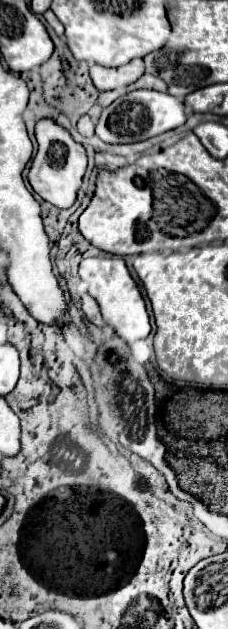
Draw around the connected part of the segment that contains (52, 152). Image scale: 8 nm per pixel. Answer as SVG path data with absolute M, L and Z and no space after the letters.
M43 118L35 124L35 138L37 138L39 150L29 170L29 182L43 200L51 202L57 208L69 208L77 198L77 190L81 186L83 174L87 168L87 152L79 142L73 140L67 128L59 126L51 118Z

